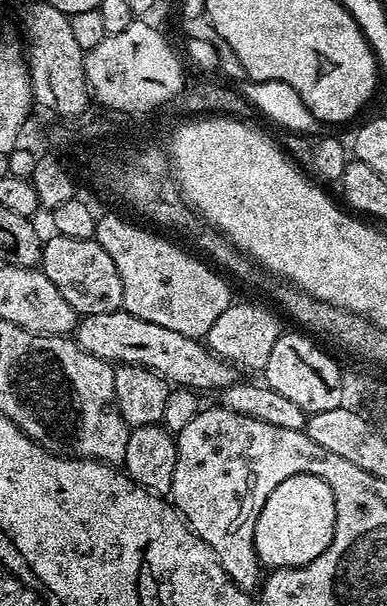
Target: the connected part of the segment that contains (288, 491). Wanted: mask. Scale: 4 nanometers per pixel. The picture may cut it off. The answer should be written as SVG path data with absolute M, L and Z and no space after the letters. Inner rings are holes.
M294 474L281 481L269 495L254 529L254 549L260 564L269 569L301 569L323 555L336 528L336 501L323 478Z

